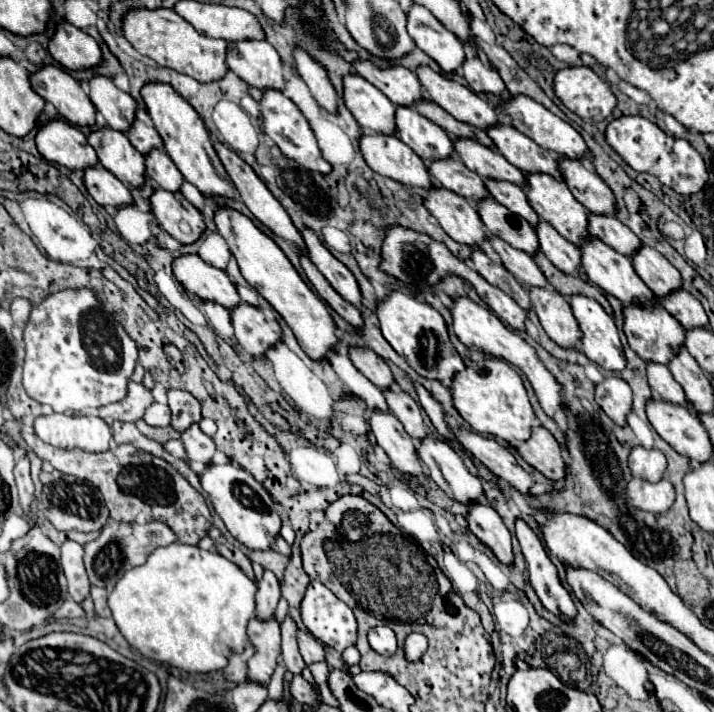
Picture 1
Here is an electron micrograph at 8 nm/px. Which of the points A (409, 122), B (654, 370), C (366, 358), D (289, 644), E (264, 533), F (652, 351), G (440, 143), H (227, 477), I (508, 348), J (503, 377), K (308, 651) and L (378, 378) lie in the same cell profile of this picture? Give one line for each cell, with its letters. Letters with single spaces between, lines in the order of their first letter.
A G
B
C L
D
E H
F
I
J
K

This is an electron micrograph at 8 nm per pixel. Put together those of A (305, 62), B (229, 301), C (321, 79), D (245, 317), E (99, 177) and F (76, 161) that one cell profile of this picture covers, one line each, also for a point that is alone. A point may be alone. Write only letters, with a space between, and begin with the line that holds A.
A C
B
D
E
F

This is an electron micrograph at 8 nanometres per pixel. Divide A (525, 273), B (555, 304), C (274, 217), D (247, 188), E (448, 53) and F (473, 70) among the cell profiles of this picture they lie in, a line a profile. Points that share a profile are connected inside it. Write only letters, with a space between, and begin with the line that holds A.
A
B
C D
E
F

